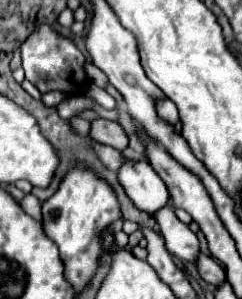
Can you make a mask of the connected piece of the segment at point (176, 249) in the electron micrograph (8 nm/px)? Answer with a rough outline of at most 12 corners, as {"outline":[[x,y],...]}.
{"outline":[[172,205],[152,215],[170,255],[196,261],[198,237]]}

